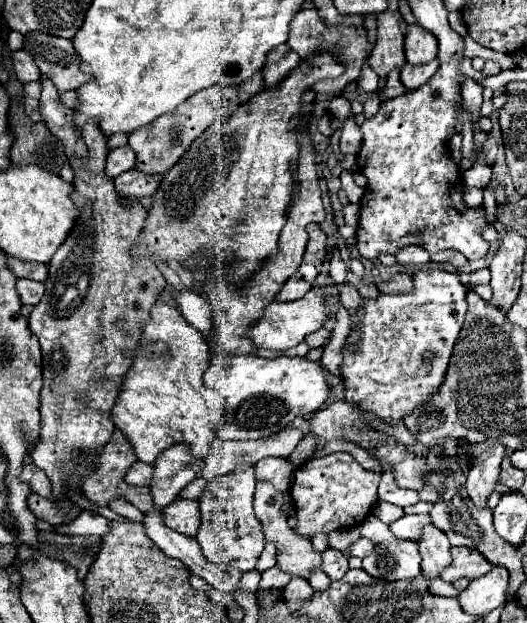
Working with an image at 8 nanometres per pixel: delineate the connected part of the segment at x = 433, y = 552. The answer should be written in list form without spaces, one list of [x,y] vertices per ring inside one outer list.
[[[429,523],[427,527],[423,527],[417,545],[419,545],[419,553],[423,557],[423,561],[421,561],[423,573],[429,579],[439,577],[443,567],[447,567],[447,563],[451,563],[451,553],[449,553],[451,545],[449,545],[447,535],[439,527]]]

